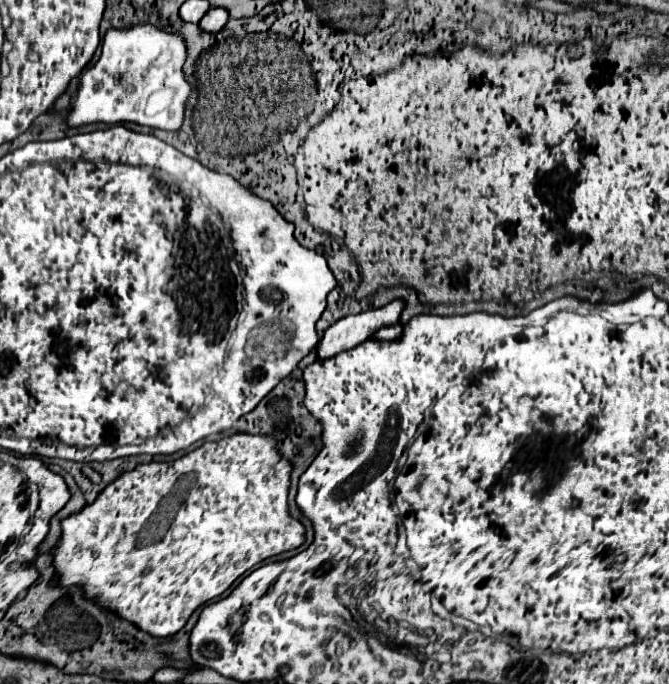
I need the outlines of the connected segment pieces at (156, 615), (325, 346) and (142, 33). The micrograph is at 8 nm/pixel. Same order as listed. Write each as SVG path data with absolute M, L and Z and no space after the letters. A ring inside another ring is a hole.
M236 434L218 442L206 442L194 452L174 460L174 462L150 462L134 468L132 472L124 472L120 478L116 478L112 484L108 484L102 494L96 498L96 502L86 504L82 512L62 520L62 538L58 546L54 548L54 566L58 568L58 576L62 586L80 584L86 590L86 596L96 598L102 606L118 612L122 618L134 622L140 630L150 632L154 636L172 636L176 634L190 614L204 602L220 596L238 576L242 576L246 570L256 566L258 562L276 556L280 552L298 548L304 540L304 526L288 516L288 486L290 486L290 462L284 460L276 452L276 440L272 436L248 436L248 434ZM162 504L170 504L172 516L164 516L162 520Z
M392 300L382 308L340 318L324 332L318 346L318 358L330 358L342 350L358 346L384 326L400 324L402 308L404 300Z
M144 24L128 30L108 30L102 42L100 60L82 74L68 126L90 122L136 122L150 128L178 130L184 118L184 104L192 86L182 76L186 58L184 42L178 34L166 34Z

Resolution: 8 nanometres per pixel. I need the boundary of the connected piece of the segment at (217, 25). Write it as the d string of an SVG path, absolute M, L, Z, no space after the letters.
M212 8L210 12L206 12L206 16L200 20L200 28L204 32L218 32L228 20L228 12L224 8Z

